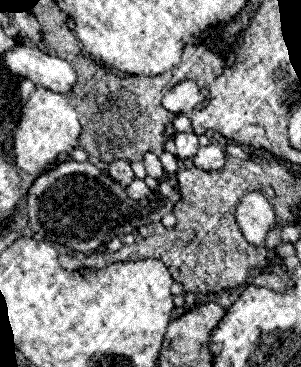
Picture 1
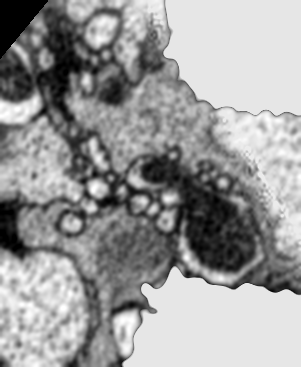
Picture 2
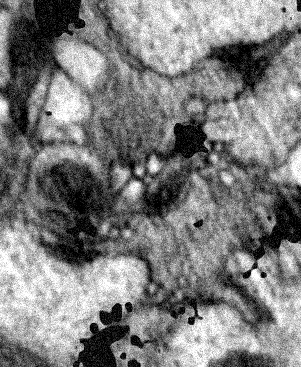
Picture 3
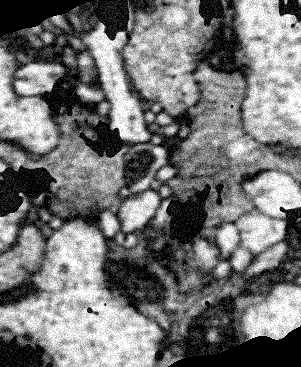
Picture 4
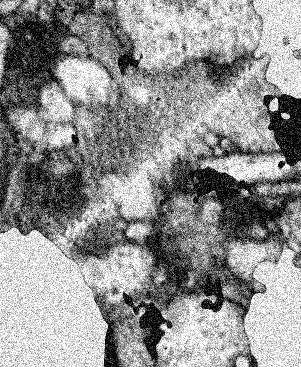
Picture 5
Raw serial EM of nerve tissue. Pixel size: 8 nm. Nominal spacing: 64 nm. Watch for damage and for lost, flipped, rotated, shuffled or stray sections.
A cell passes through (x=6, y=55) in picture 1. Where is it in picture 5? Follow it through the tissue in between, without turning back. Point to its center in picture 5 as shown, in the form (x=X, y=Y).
(x=84, y=81)

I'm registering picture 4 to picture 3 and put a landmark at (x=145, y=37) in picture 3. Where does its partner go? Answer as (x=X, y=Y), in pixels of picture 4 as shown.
(x=286, y=131)

